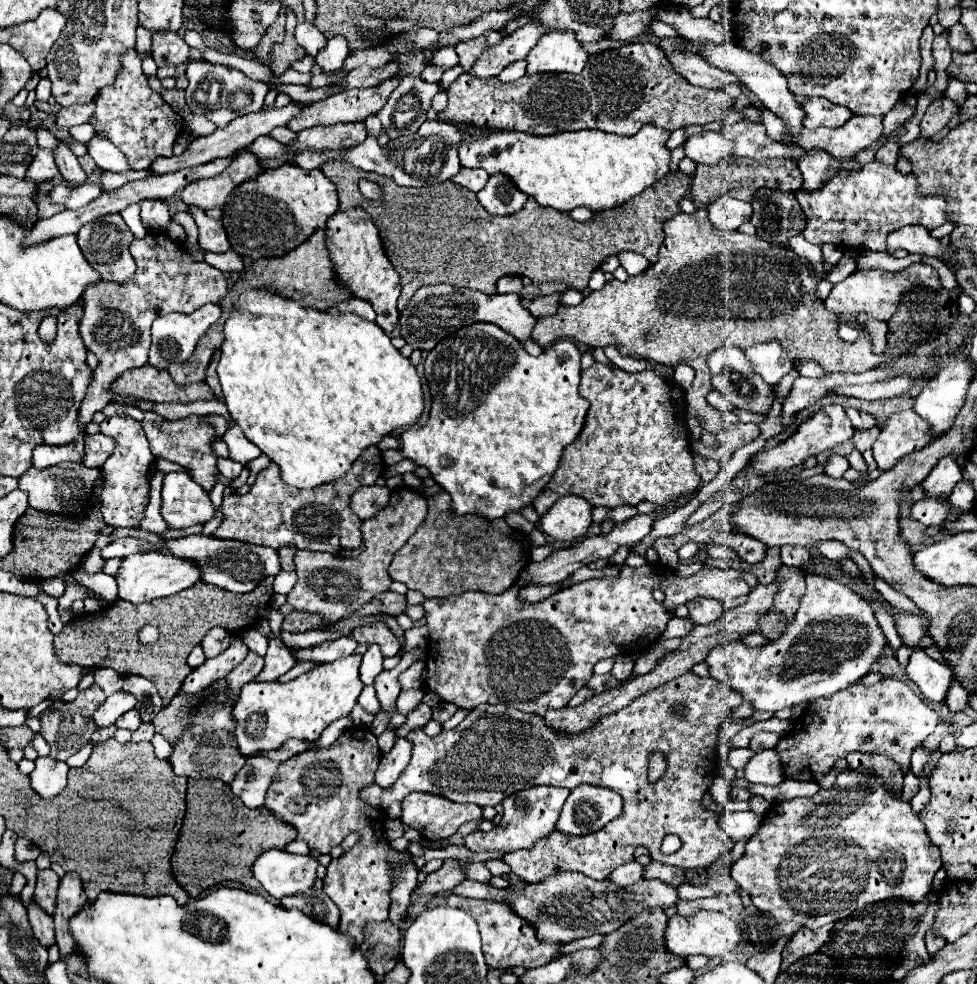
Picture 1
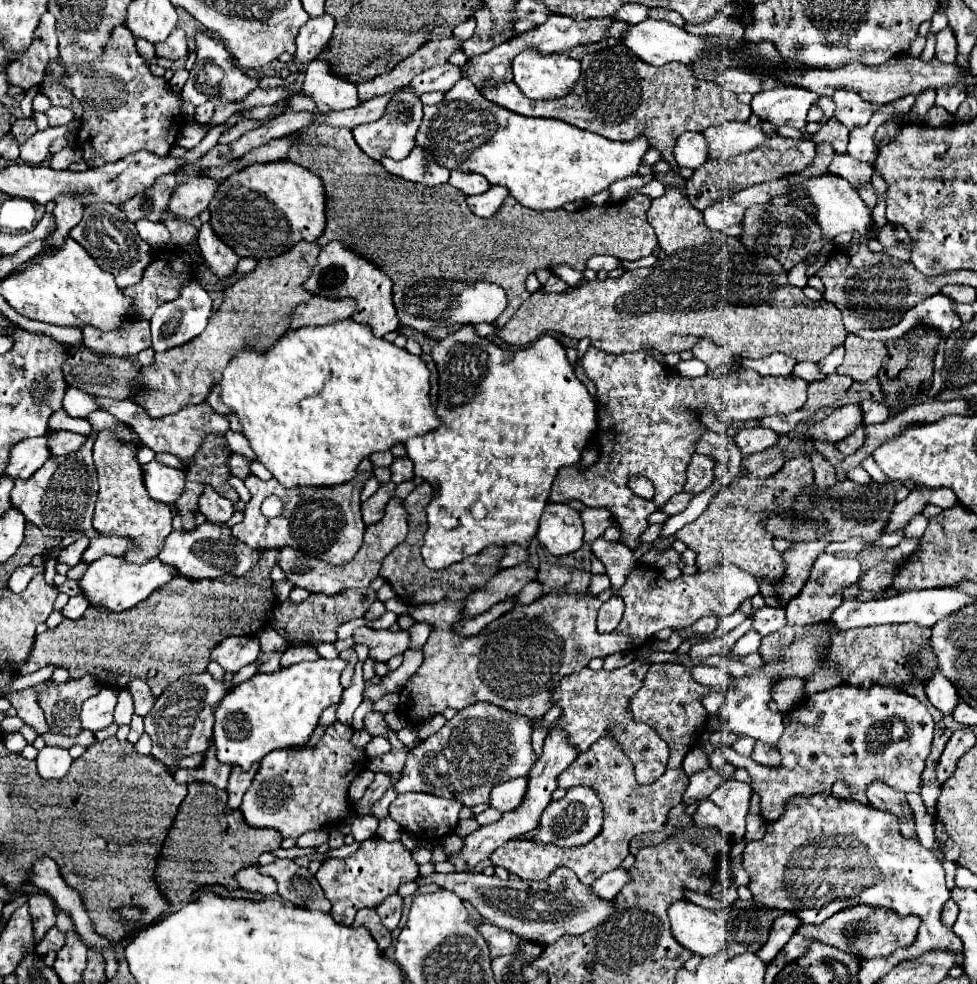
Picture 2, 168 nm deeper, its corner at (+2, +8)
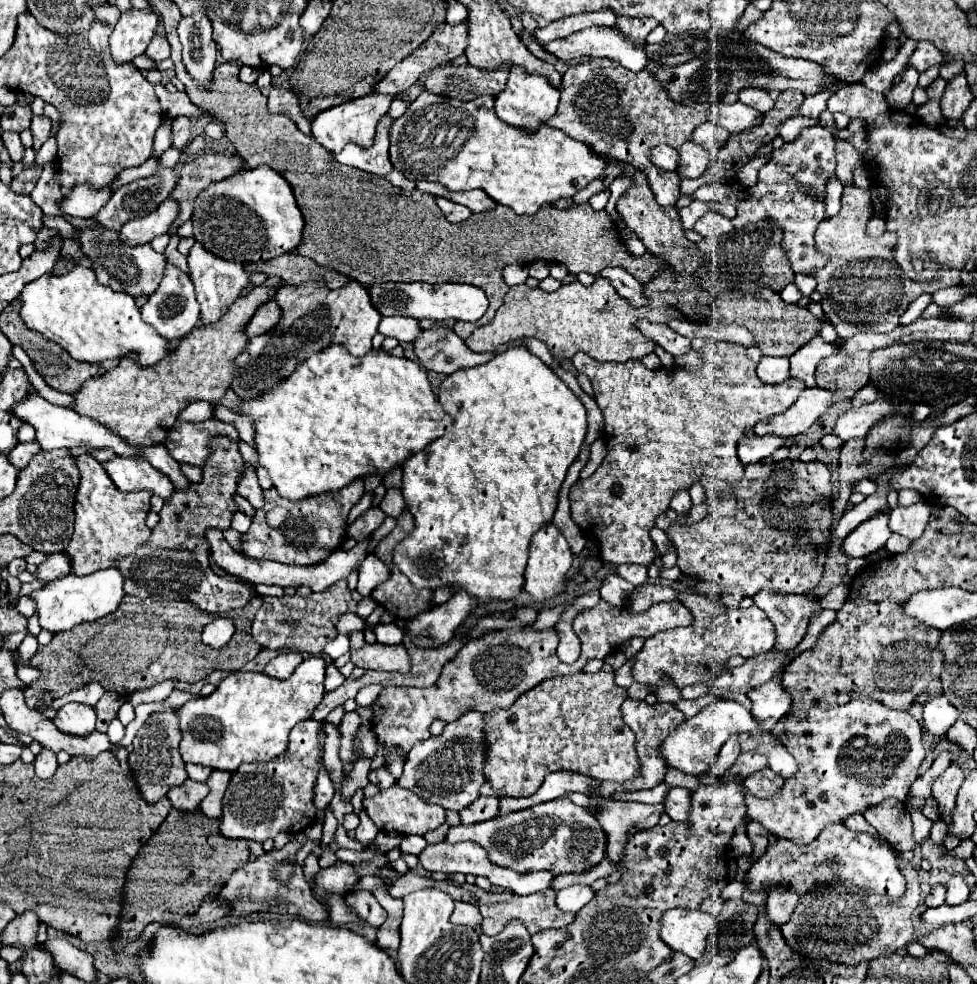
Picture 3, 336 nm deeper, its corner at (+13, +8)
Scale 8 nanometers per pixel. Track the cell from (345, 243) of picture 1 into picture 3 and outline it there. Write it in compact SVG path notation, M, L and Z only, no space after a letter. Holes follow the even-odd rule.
M348 282L346 288L340 290L328 290L322 288L322 284L284 286L276 292L274 302L282 312L280 322L264 336L250 338L242 356L238 354L234 360L236 368L230 388L240 400L258 398L272 390L286 380L298 364L332 344L344 346L352 356L366 356L372 350L372 338L382 318L370 304L366 286L358 282Z

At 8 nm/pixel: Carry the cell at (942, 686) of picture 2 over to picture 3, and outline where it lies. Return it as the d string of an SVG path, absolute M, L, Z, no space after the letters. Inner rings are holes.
M936 696L924 704L924 730L934 738L946 738L950 726L958 720L958 710L946 700L946 696Z

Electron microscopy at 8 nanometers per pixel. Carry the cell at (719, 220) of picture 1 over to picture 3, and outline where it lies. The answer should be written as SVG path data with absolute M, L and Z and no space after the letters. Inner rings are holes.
M706 212L696 224L694 224L694 232L700 234L702 238L716 238L722 234L732 232L732 220L724 218L722 214L716 212Z

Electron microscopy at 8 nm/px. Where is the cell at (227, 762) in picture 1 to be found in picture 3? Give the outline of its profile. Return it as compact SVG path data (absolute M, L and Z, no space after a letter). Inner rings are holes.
M188 778L182 786L172 788L168 792L168 800L170 800L172 808L176 808L176 810L196 812L200 802L206 798L206 792L208 792L206 784L200 784L200 782L194 782Z

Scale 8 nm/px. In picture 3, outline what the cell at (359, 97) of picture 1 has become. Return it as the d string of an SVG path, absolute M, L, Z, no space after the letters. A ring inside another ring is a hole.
M466 20L460 22L460 24L446 24L446 22L436 24L432 34L430 34L430 38L424 40L406 60L398 62L386 74L386 78L380 84L376 84L374 92L382 92L382 94L390 94L390 96L396 96L398 92L406 92L422 74L426 74L426 72L430 72L430 70L434 70L438 66L444 66L444 64L452 62L454 58L462 56L464 50L466 50L466 40L468 40L468 24L466 24Z

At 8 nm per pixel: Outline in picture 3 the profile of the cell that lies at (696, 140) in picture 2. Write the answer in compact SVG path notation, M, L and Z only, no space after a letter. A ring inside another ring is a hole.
M658 144L652 148L650 162L662 170L676 170L678 168L678 152L668 144Z

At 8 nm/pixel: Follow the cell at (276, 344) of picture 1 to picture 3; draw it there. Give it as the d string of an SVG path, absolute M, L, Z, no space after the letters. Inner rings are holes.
M338 346L326 348L326 350L310 356L306 362L302 362L302 366L296 368L296 372L290 378L286 378L278 388L274 388L274 392L266 392L266 396L262 396L260 400L248 400L248 402L240 400L238 410L240 410L240 414L244 414L256 422L256 454L258 454L260 464L270 472L274 488L278 490L278 494L282 494L282 498L288 498L294 502L304 500L308 496L344 488L344 486L352 484L352 480L356 480L356 478L366 478L366 476L374 476L374 474L386 476L390 470L402 466L412 454L424 450L432 440L444 436L454 424L454 418L442 410L436 394L432 392L426 372L416 362L412 362L408 358L388 356L382 350L372 350L362 358L354 358L354 356L350 356L350 352L346 352L344 348L338 348Z

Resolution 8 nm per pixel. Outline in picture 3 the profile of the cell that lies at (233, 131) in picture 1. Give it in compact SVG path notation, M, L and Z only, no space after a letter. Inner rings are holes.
M110 186L98 190L98 192L90 192L90 188L74 188L74 192L60 202L62 210L70 216L78 216L78 218L90 218L94 216L102 206L106 206L106 202L110 200Z

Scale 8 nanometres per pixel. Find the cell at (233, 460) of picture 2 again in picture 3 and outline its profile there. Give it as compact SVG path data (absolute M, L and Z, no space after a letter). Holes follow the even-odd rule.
M246 464L246 476L242 476L242 484L238 486L238 494L242 498L246 498L254 508L264 506L264 496L262 496L262 488L258 484L256 472L252 466Z

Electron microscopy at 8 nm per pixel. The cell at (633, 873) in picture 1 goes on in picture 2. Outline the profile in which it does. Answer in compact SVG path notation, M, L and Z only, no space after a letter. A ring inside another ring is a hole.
M615 868L615 870L609 870L605 872L593 886L591 886L591 892L595 896L601 896L601 898L613 898L621 892L621 888L629 882L629 870L625 868Z

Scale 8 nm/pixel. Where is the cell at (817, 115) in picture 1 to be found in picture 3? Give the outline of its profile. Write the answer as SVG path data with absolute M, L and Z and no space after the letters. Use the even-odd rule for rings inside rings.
M722 100L714 102L714 108L718 110L718 126L730 130L730 132L744 132L750 130L756 124L756 118L762 116L760 112L754 112L754 108L736 102L736 104L724 104Z

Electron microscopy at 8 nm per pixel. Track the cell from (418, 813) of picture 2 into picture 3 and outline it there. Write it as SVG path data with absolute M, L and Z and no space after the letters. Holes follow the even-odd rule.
M396 784L392 788L380 790L374 798L364 798L362 806L366 808L366 814L370 816L370 820L382 832L398 832L398 834L404 834L404 836L408 836L408 834L424 836L426 832L436 830L438 826L442 826L446 822L446 816L444 816L446 810L444 808L426 804L420 796L414 796L414 792L404 790L404 788L396 786Z

